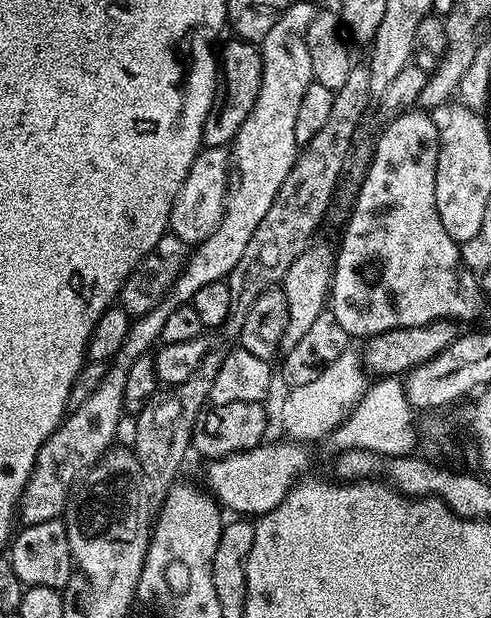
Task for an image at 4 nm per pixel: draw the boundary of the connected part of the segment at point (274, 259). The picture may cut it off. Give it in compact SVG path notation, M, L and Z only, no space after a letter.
M353 64L346 83L334 90L334 104L330 107L330 115L322 126L322 131L318 131L318 135L314 135L314 139L310 139L310 143L306 143L297 152L294 167L290 175L286 175L286 183L278 187L278 195L274 195L270 211L266 211L266 216L262 218L262 223L258 223L254 235L250 235L250 243L246 243L238 263L234 263L234 271L227 275L230 310L226 315L226 323L220 329L232 341L239 340L247 312L254 301L267 288L280 285L286 271L290 271L290 263L294 263L294 259L313 244L315 237L312 236L323 223L324 216L332 205L332 196L338 193L344 160L347 157L349 160L357 140L356 128L363 123L364 112L373 99L367 64Z

